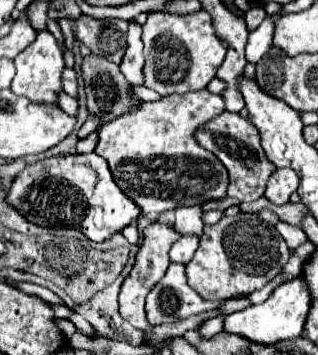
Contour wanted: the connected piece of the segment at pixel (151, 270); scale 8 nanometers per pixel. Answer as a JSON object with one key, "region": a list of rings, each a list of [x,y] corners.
{"region":[[[154,223],[150,225],[148,229],[144,229],[144,241],[140,245],[140,251],[136,255],[136,263],[130,271],[130,275],[124,279],[122,283],[122,289],[120,289],[120,315],[134,327],[142,329],[142,331],[148,331],[150,325],[148,325],[148,319],[146,319],[146,313],[144,313],[144,301],[146,301],[146,295],[152,291],[152,287],[164,277],[170,261],[168,261],[168,251],[172,247],[174,241],[178,241],[180,235],[170,227],[170,225],[164,225],[164,223]]]}

